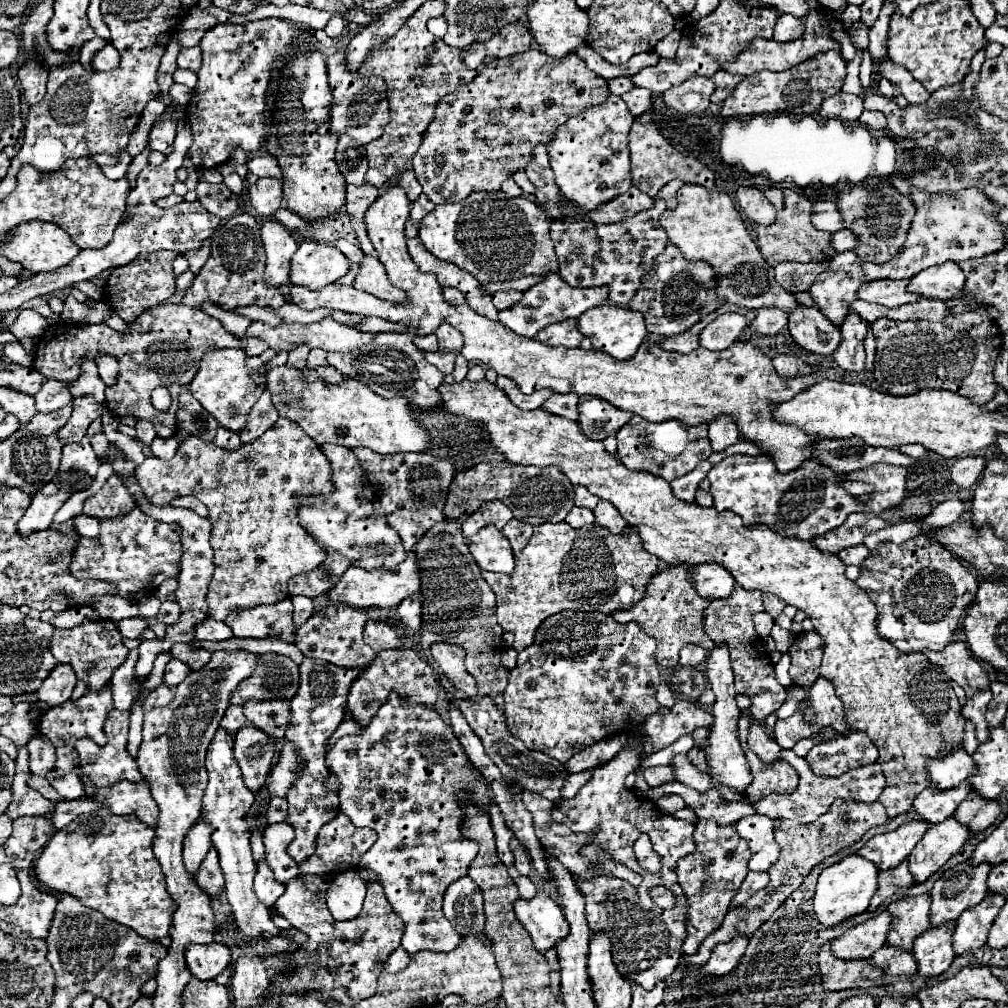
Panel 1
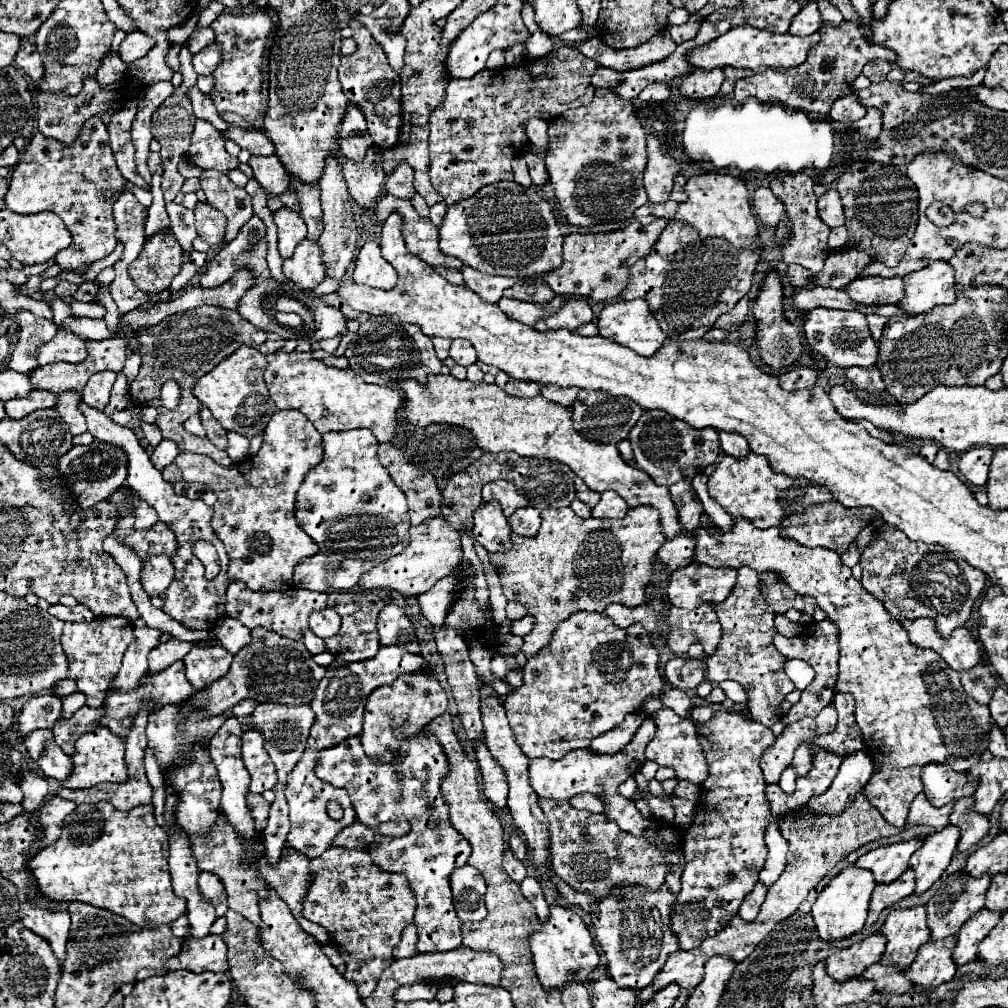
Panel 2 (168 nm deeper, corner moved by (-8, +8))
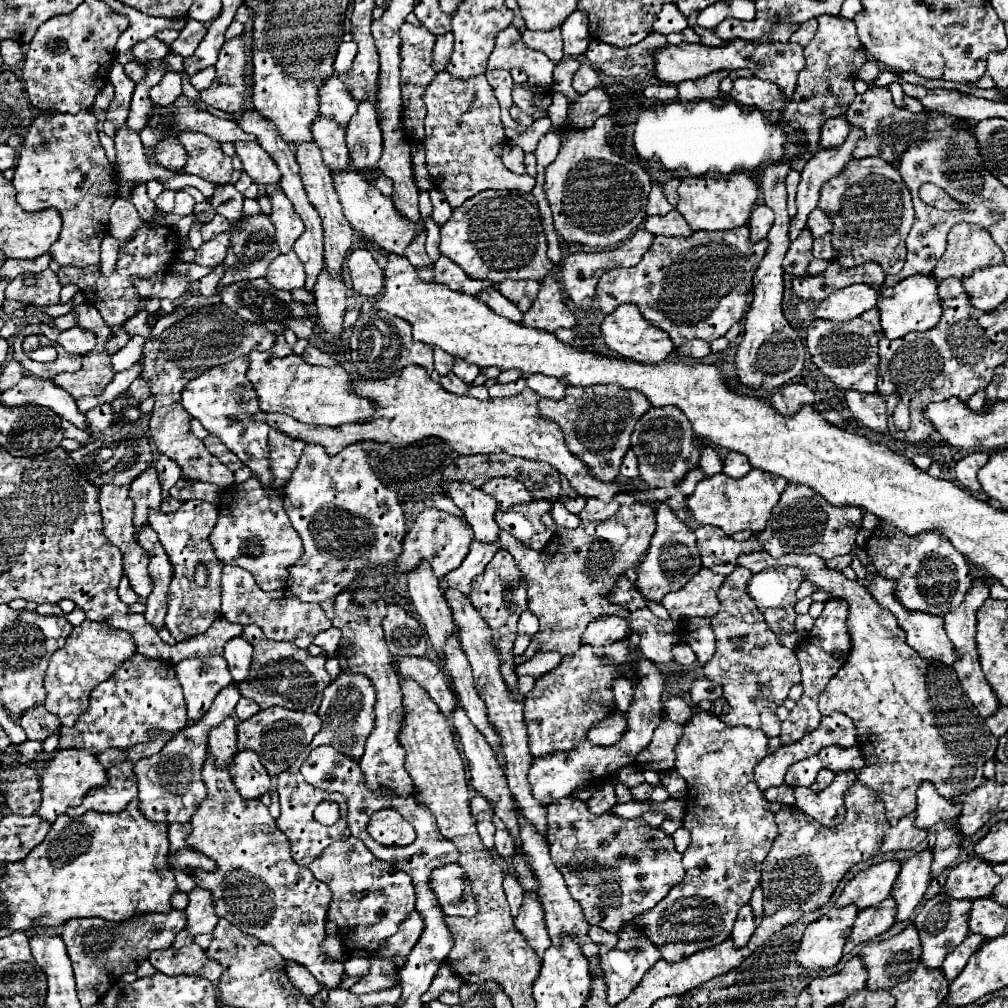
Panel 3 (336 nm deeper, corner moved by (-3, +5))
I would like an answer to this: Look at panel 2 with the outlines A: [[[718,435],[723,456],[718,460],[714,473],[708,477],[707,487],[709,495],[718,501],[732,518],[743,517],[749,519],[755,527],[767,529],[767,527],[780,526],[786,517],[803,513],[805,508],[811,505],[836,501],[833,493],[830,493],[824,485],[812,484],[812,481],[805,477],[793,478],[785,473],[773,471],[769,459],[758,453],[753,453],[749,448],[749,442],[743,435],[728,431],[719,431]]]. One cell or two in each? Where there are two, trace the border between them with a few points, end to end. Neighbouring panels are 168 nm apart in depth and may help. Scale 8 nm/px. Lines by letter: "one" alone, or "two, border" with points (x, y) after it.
A: two, border (750, 450), (742, 457), (723, 454)

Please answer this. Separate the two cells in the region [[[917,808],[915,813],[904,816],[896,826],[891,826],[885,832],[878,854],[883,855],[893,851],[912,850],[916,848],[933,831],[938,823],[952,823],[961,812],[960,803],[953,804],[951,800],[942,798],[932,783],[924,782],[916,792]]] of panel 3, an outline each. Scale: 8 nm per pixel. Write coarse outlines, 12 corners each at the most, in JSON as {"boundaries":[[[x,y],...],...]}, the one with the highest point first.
{"boundaries":[[[932,783],[916,792],[915,826],[933,831],[952,823],[960,803],[942,798]],[[915,813],[885,832],[878,854],[912,850],[929,834]]]}

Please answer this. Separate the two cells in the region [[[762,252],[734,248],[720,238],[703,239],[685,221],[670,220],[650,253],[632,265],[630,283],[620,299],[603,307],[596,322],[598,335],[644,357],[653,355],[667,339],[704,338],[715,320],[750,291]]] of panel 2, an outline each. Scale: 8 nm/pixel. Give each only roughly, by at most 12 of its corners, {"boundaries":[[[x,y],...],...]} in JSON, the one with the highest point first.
{"boundaries":[[[670,220],[620,298],[668,340],[702,339],[762,252]],[[620,298],[603,307],[600,337],[644,357],[667,340],[649,305]]]}

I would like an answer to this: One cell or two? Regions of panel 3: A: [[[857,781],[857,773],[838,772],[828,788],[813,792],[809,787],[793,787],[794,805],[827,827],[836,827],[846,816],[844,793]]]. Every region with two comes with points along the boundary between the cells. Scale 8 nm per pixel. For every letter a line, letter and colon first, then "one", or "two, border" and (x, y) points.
A: one

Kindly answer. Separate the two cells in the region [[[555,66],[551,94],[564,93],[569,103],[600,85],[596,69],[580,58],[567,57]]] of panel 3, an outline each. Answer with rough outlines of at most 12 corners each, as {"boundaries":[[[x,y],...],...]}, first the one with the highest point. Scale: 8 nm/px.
{"boundaries":[[[567,57],[556,63],[551,94],[564,93],[569,103],[574,73],[581,60]],[[581,60],[573,76],[572,89],[586,94],[600,85],[599,75]]]}

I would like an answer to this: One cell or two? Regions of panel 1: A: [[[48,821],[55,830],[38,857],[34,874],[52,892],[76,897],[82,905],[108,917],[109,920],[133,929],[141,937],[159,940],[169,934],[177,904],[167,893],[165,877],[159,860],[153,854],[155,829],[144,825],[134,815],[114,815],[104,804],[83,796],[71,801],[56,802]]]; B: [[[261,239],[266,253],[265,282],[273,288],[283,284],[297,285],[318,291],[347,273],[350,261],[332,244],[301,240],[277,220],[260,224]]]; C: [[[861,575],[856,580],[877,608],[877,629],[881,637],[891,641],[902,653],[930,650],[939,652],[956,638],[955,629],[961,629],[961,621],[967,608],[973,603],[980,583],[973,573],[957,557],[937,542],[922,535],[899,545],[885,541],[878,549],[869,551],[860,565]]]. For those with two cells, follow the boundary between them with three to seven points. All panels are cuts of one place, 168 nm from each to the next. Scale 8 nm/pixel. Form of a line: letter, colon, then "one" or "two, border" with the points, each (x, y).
A: two, border (104, 807), (92, 812), (81, 813), (65, 826), (55, 831)
B: two, border (299, 241), (296, 249), (290, 256), (288, 271), (290, 283)
C: one

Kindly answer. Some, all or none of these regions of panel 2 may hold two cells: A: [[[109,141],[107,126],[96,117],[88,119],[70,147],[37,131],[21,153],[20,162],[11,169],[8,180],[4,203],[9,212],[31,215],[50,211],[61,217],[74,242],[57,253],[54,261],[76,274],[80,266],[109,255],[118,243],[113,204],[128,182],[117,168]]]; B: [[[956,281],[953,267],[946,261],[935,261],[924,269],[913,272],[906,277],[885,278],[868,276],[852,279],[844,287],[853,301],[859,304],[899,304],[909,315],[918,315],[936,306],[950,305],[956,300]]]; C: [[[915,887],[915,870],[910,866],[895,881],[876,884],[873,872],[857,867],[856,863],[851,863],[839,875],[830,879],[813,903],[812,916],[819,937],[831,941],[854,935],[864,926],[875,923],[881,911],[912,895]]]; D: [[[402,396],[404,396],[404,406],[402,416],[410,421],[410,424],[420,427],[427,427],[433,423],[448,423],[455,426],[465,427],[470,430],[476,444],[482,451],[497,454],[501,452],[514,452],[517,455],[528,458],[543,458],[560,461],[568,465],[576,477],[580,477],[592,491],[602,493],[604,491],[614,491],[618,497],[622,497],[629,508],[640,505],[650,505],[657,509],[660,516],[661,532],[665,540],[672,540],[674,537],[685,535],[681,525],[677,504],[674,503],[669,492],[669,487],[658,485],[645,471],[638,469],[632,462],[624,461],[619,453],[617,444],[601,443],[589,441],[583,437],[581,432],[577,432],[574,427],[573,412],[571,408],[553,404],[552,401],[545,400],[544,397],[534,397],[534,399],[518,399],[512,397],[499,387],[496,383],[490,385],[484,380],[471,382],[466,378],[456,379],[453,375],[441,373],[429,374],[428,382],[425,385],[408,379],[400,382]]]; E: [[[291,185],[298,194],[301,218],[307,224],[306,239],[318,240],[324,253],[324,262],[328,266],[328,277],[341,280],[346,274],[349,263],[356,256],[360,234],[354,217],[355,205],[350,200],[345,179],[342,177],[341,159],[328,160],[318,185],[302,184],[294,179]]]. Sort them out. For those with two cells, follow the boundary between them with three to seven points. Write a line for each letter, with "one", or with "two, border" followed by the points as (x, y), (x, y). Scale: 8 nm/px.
A: one
B: two, border (903, 278), (904, 297), (897, 303)
C: two, border (876, 884), (870, 896), (865, 925)
D: one
E: two, border (318, 185), (323, 227), (318, 239)

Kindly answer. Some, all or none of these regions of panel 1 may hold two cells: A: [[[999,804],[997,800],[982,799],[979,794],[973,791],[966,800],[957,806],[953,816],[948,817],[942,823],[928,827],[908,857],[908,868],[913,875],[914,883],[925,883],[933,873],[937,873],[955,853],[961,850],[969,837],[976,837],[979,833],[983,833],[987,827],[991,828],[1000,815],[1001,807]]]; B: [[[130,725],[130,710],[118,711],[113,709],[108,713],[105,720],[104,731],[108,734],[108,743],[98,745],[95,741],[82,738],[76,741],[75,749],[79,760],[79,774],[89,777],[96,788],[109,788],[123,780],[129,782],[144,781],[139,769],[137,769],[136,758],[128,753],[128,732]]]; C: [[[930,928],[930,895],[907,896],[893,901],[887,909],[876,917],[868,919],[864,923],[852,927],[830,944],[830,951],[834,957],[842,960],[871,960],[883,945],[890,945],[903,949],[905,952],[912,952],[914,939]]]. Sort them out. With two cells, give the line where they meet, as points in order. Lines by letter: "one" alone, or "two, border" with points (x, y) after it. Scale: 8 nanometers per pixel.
A: two, border (951, 816), (966, 827), (970, 836)
B: one
C: two, border (885, 910), (891, 918), (886, 935), (886, 943)

